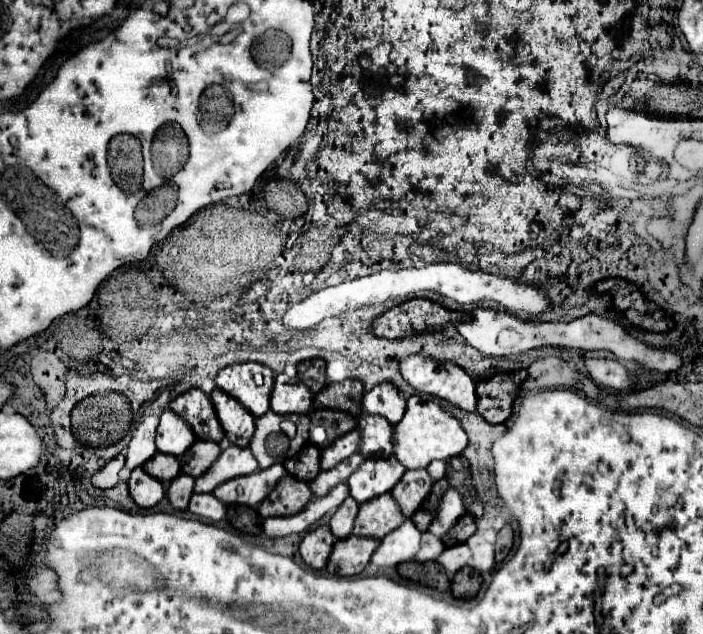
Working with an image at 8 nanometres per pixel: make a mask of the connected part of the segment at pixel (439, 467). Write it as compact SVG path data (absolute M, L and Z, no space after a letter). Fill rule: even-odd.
M434 460L426 469L431 478L434 481L438 481L440 478L444 478L444 474L446 474L446 462L442 462L442 460Z

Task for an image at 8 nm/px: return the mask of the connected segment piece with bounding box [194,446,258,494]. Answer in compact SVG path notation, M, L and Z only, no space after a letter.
M228 446L226 450L222 450L222 454L210 466L210 470L196 480L194 490L208 494L208 492L214 492L216 486L228 482L230 478L246 476L246 474L252 474L256 470L258 470L258 462L248 448Z

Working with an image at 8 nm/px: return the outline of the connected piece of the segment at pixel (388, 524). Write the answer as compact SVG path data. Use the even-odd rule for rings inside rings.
M382 494L360 506L354 524L354 534L382 540L386 534L390 534L404 522L406 518L392 494Z

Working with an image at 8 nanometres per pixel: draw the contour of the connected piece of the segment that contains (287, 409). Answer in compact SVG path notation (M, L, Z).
M278 374L274 378L274 390L270 398L270 410L284 414L308 414L312 408L310 390L298 380L288 378L286 374Z

